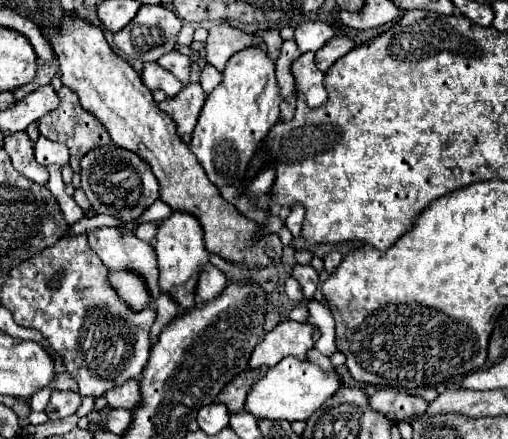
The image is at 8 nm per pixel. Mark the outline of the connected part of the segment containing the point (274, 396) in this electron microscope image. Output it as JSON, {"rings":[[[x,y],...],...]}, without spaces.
{"rings":[[[283,358],[277,366],[269,368],[263,378],[251,388],[247,396],[245,412],[253,414],[255,418],[269,418],[269,420],[307,420],[327,398],[331,398],[337,388],[341,386],[341,378],[337,372],[323,372],[309,360],[295,360]]]}

